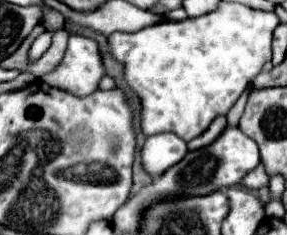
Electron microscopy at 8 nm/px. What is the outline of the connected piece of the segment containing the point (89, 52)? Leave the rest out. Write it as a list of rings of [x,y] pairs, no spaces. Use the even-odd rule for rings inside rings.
[[[71,35],[61,65],[53,73],[45,75],[43,81],[75,97],[85,97],[97,91],[103,77],[105,67],[99,43],[81,35]]]

